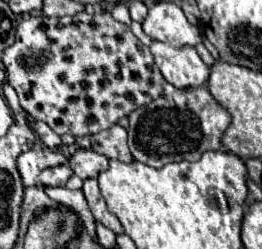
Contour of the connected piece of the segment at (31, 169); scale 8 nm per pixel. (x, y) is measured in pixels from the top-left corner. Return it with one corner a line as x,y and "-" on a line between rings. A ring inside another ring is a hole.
28,150
18,156
18,170
22,176
24,186
36,186
38,184
38,174
46,166
58,166
64,164
66,156
54,152
54,150

